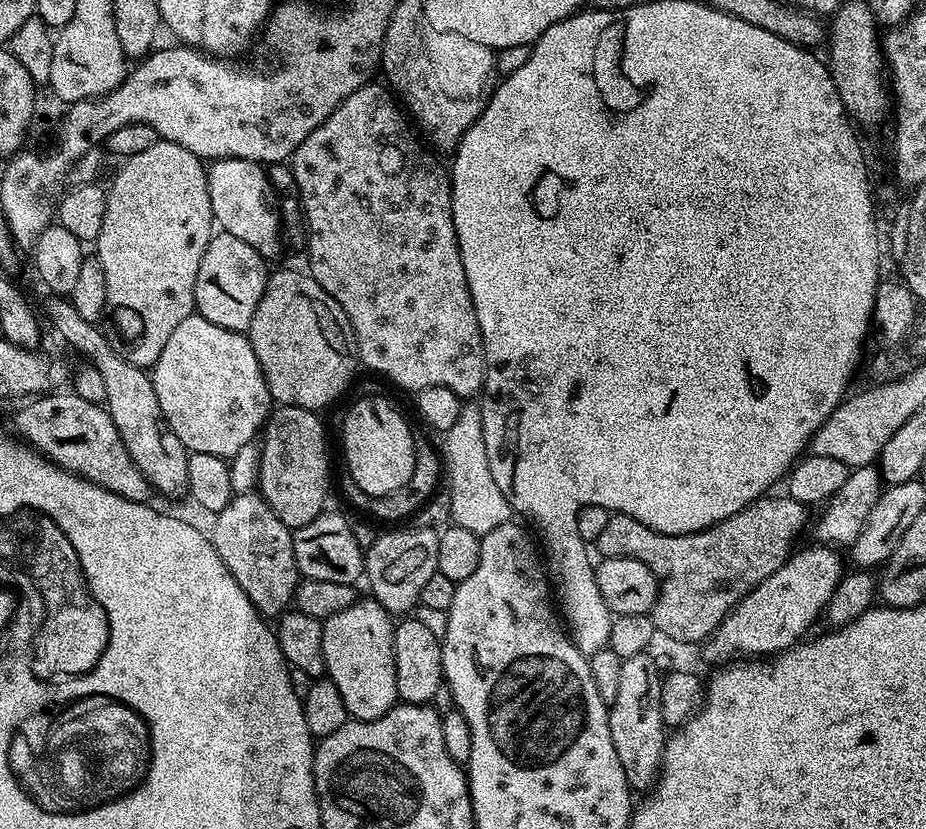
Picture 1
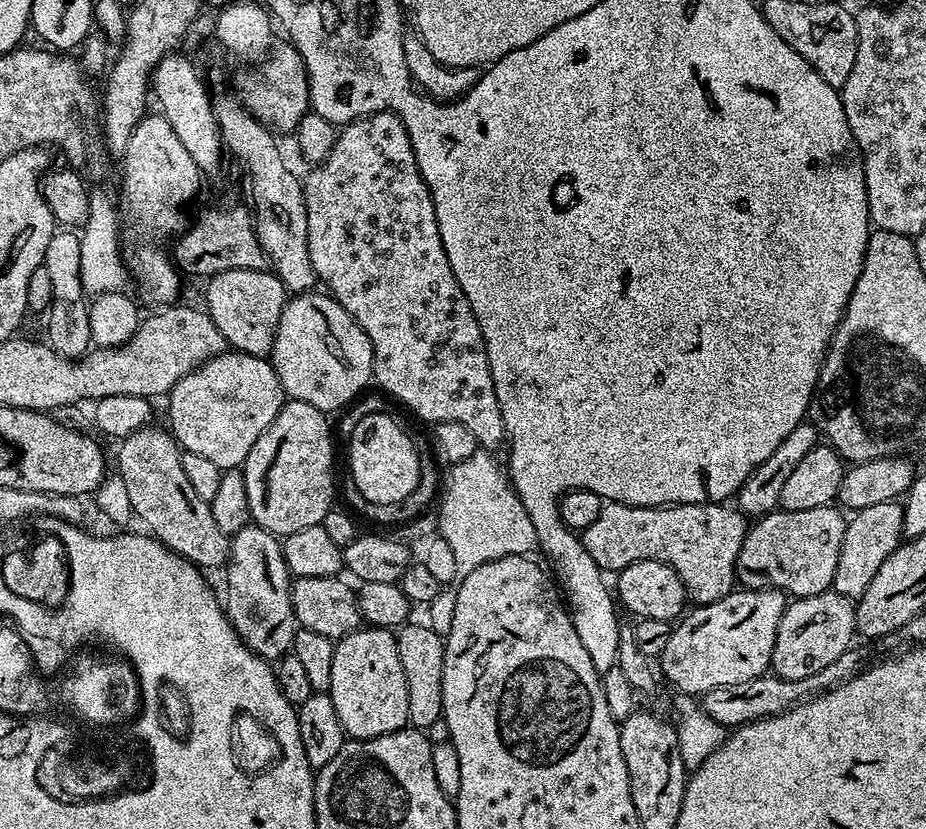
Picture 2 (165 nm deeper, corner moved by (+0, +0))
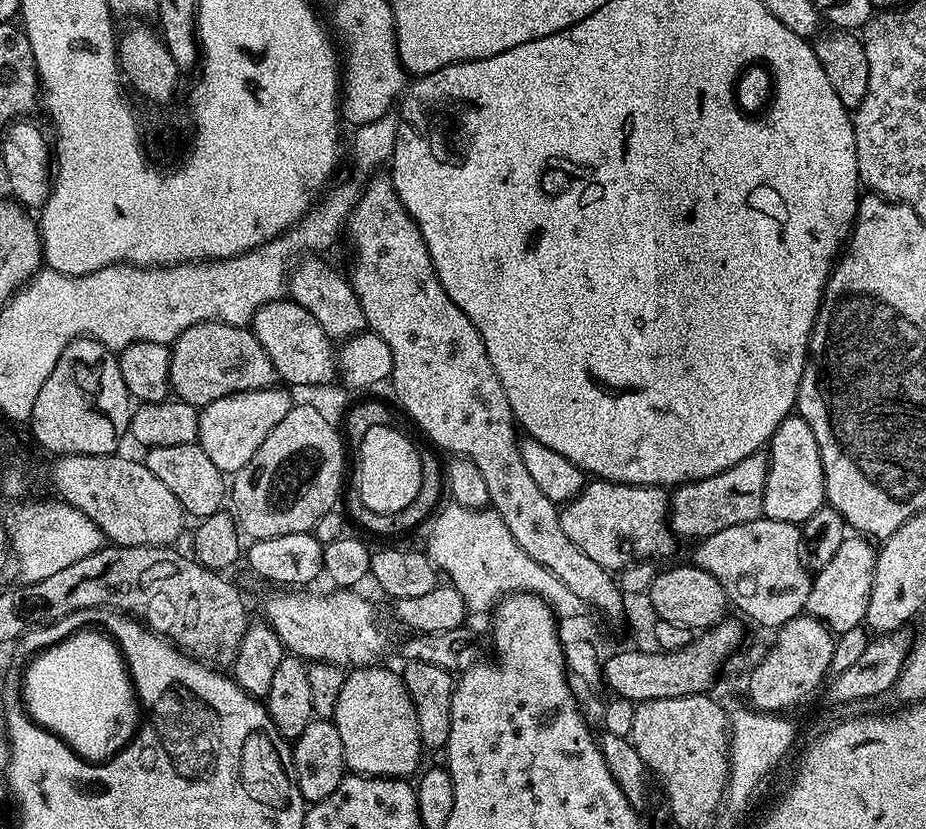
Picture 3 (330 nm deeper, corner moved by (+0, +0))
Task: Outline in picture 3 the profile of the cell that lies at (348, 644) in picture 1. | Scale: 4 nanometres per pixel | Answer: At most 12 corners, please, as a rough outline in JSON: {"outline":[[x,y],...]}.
{"outline":[[345,675],[334,723],[353,773],[421,767],[403,675]]}

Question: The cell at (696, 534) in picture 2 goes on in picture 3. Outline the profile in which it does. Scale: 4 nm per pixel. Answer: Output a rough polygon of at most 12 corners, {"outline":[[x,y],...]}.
{"outline":[[592,478],[559,509],[609,570],[668,556],[669,493]]}

